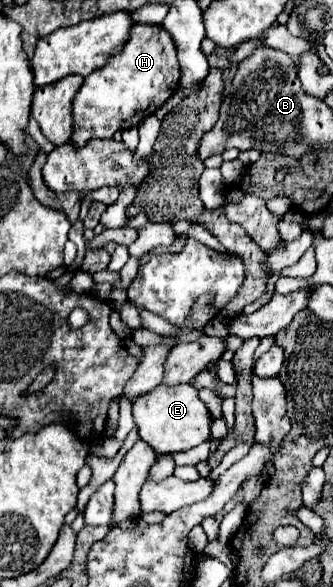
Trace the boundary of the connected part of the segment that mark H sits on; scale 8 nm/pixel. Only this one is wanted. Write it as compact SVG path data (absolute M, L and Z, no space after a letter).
M134 24L124 50L84 78L74 98L74 144L84 146L92 138L112 138L116 130L138 126L176 92L180 76L176 46L166 28Z

